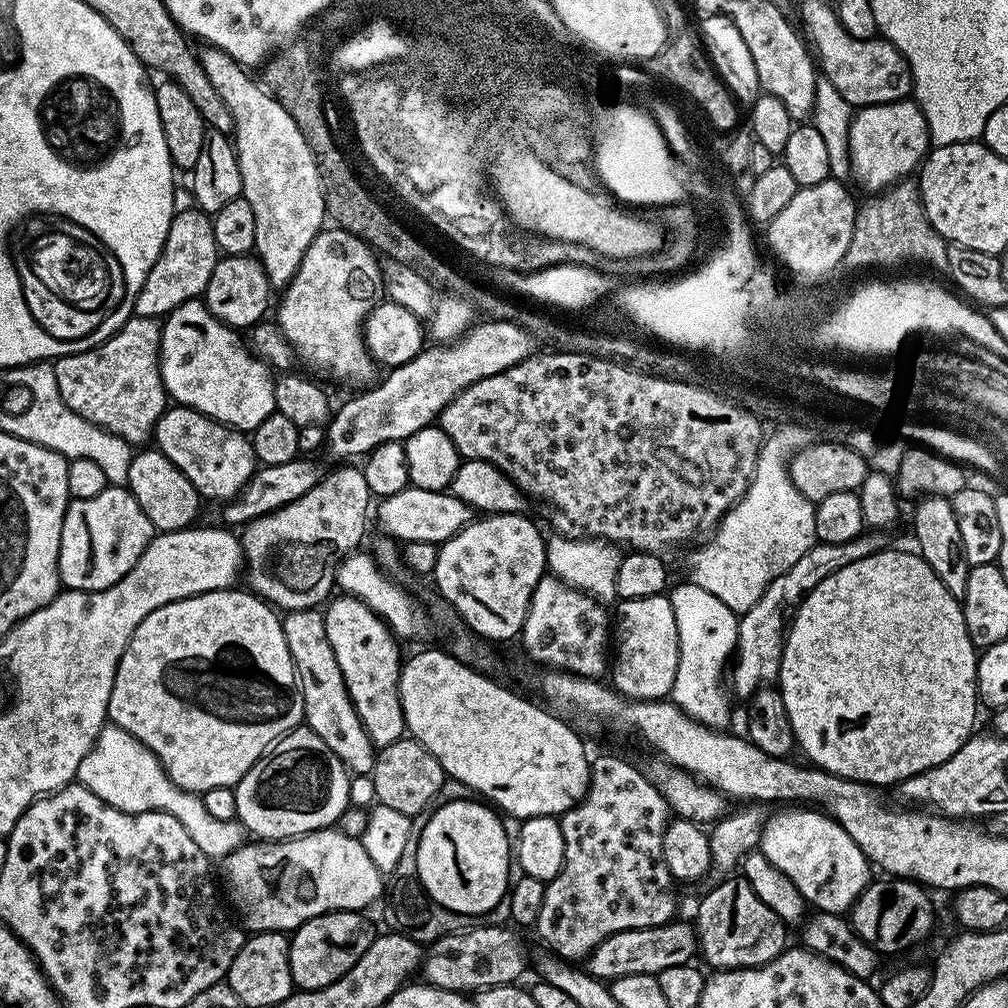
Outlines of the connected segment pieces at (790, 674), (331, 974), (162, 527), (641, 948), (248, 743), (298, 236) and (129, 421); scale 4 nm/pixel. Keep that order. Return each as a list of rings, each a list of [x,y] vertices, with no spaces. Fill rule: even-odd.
[[[891,546],[870,554],[866,558],[858,558],[850,562],[850,566],[842,566],[842,570],[834,570],[818,582],[805,594],[795,609],[783,637],[783,652],[780,660],[778,691],[782,702],[786,702],[786,714],[790,718],[792,733],[796,735],[799,751],[809,756],[811,763],[824,768],[835,776],[844,776],[848,780],[856,780],[859,784],[899,785],[914,774],[930,770],[946,758],[950,758],[973,735],[976,724],[976,708],[978,709],[978,689],[976,687],[976,662],[978,649],[973,644],[966,630],[964,610],[961,601],[942,586],[938,574],[930,570],[928,563],[915,551],[899,552]]]
[[[327,912],[321,916],[310,918],[301,928],[291,933],[288,942],[288,957],[290,958],[290,974],[293,985],[297,989],[318,990],[322,986],[330,986],[366,950],[374,939],[372,924],[367,920],[367,915],[360,912]]]
[[[148,450],[137,451],[132,457],[126,485],[128,491],[134,494],[138,506],[142,506],[146,518],[150,518],[157,533],[177,532],[193,527],[197,523],[196,511],[202,503],[200,493],[196,491],[190,478],[186,478],[186,474],[182,474],[182,470],[178,470],[178,466],[170,462],[170,458],[166,458],[159,450],[144,451]]]
[[[680,918],[670,924],[653,928],[635,928],[622,930],[603,942],[586,958],[586,971],[597,980],[611,982],[626,974],[646,974],[656,977],[670,966],[682,966],[689,963],[698,952],[696,930],[691,923],[683,924]]]
[[[236,591],[203,592],[185,600],[170,602],[166,606],[154,610],[154,614],[146,614],[146,618],[142,618],[138,630],[134,630],[134,634],[118,662],[118,670],[114,674],[114,686],[110,690],[108,720],[129,732],[134,738],[138,738],[138,742],[146,745],[156,755],[158,762],[174,782],[174,786],[187,792],[202,794],[206,790],[235,786],[281,736],[285,736],[293,728],[301,727],[304,720],[304,699],[296,679],[296,667],[292,661],[292,655],[286,646],[281,617],[279,615],[276,617],[277,613],[251,591]]]
[[[201,47],[198,59],[202,70],[206,70],[206,78],[210,78],[214,90],[222,97],[222,102],[230,106],[232,115],[232,132],[238,166],[240,167],[240,187],[242,198],[250,202],[254,210],[255,255],[260,265],[266,270],[268,283],[273,289],[283,290],[294,278],[310,242],[325,227],[324,192],[320,189],[318,166],[314,162],[314,154],[310,154],[310,146],[306,146],[306,138],[302,138],[302,130],[298,130],[298,122],[290,118],[290,114],[280,105],[267,87],[255,84],[249,73],[241,64],[234,62],[222,50]]]
[[[135,314],[123,323],[103,344],[85,352],[55,357],[52,369],[54,378],[58,378],[58,394],[62,394],[62,402],[74,414],[118,434],[130,445],[144,446],[153,439],[156,423],[170,404],[160,373],[162,324],[155,316]]]

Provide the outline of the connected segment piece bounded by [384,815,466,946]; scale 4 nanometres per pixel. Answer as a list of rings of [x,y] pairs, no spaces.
[[[423,815],[412,817],[410,835],[406,841],[402,859],[399,860],[398,866],[394,866],[394,870],[390,874],[390,883],[386,888],[388,905],[384,908],[384,920],[391,931],[400,932],[404,936],[418,941],[419,944],[431,946],[443,936],[449,936],[452,932],[463,929],[466,920],[459,912],[451,912],[438,902],[434,902],[434,898],[430,898],[428,891],[422,886],[418,874],[418,842],[422,838],[424,821]]]

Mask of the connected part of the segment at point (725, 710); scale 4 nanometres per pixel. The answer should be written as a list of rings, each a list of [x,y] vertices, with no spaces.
[[[685,582],[674,588],[670,599],[674,622],[678,626],[678,670],[674,674],[671,703],[677,704],[690,719],[707,728],[727,729],[732,708],[728,705],[729,689],[724,689],[724,667],[729,667],[737,651],[737,613],[732,612],[726,602],[714,598],[710,590],[702,590],[697,584]]]

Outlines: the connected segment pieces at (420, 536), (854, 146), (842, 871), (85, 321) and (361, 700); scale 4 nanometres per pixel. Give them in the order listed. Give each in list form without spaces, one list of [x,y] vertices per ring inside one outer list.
[[[409,486],[398,490],[398,494],[383,497],[379,504],[380,509],[374,512],[374,520],[380,523],[379,531],[397,542],[430,542],[439,546],[474,519],[474,509],[448,490],[435,492]]]
[[[915,99],[895,100],[889,104],[868,104],[851,119],[848,160],[851,175],[854,178],[856,176],[857,182],[865,188],[865,193],[881,193],[897,181],[911,177],[925,159],[929,148],[928,123]]]
[[[788,806],[767,817],[760,832],[759,851],[798,890],[813,909],[822,912],[847,913],[870,883],[870,865],[862,850],[846,834],[837,820],[804,806]]]
[[[41,214],[25,220],[19,232],[11,249],[12,263],[20,276],[24,300],[41,332],[74,342],[105,327],[108,319],[119,313],[126,300],[122,266],[90,230],[63,216]]]
[[[337,595],[323,609],[323,614],[330,650],[334,650],[334,658],[338,658],[338,670],[342,670],[346,690],[366,734],[377,749],[390,746],[390,742],[398,742],[406,729],[400,701],[402,655],[397,637],[392,635],[388,624],[378,613],[353,596]]]

